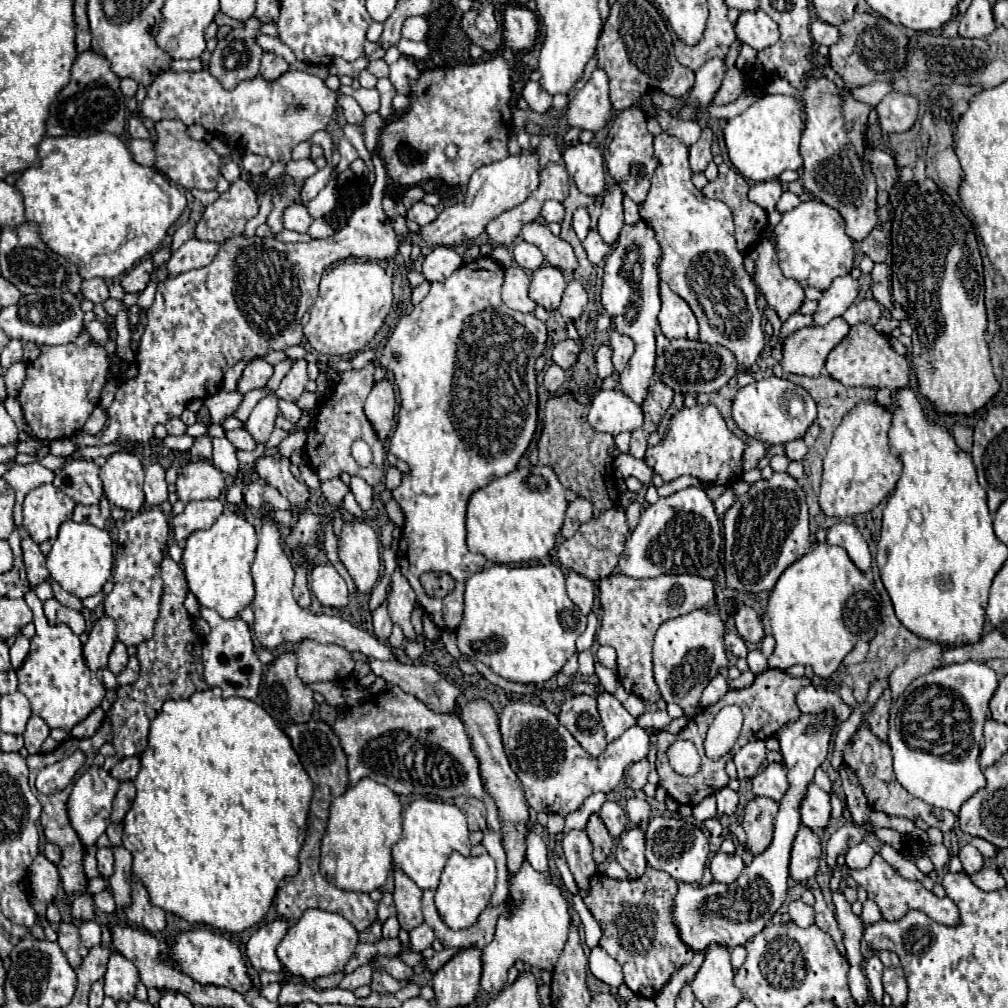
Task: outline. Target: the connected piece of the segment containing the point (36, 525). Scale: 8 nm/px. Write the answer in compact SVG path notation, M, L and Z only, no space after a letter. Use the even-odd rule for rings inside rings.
M52 483L40 485L32 489L22 503L22 525L38 545L44 541L52 541L58 533L60 523L72 517L74 505L76 503L66 493L60 493L60 489L56 489Z

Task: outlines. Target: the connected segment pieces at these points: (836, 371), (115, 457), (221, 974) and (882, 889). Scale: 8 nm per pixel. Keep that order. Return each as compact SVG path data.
M860 323L860 325L852 327L848 337L844 337L844 341L840 341L830 351L830 355L826 359L826 371L846 387L868 385L868 387L880 387L880 389L884 389L884 387L896 389L896 387L904 387L908 383L910 365L908 365L906 357L898 355L890 347L886 335L876 333L874 327L868 323Z
M112 453L100 467L100 479L104 483L104 495L110 503L132 513L144 509L144 467L134 453Z
M194 929L178 933L172 945L172 959L176 961L176 965L180 965L180 969L184 969L184 973L204 985L224 985L236 989L238 993L244 993L252 987L240 949L212 929Z
M878 853L874 855L874 859L870 861L868 867L848 869L848 875L852 879L856 879L856 883L868 891L868 899L872 899L880 907L882 919L886 919L886 921L898 921L912 909L924 911L930 919L934 919L942 925L956 925L960 921L960 913L950 899L938 899L932 891L926 891L920 881L908 881L908 879L900 877L898 871L890 863L886 863Z

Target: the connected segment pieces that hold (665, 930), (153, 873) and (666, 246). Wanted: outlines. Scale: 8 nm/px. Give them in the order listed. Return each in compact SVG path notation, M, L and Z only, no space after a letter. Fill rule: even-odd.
M648 867L640 879L616 881L616 879L610 879L604 875L596 875L596 877L592 877L590 887L592 887L590 893L580 891L580 895L584 897L584 903L590 909L590 913L602 925L604 935L600 939L600 947L606 949L608 955L612 955L622 965L624 983L628 985L628 989L632 989L638 997L654 999L656 993L660 993L660 989L664 987L664 981L668 981L668 977L672 977L672 969L676 969L676 965L684 965L684 961L692 959L692 949L680 939L678 927L674 925L672 911L670 911L674 897L678 893L678 881L674 877L670 877L666 871Z
M206 689L194 693L190 699L178 699L178 701L166 701L162 705L160 715L152 721L150 725L150 735L148 735L148 747L140 755L140 773L134 779L136 785L136 799L132 803L132 809L124 817L124 835L122 835L122 845L132 853L134 863L132 871L134 875L144 883L148 889L152 905L158 905L164 911L170 911L188 923L202 923L218 931L228 931L228 933L240 933L258 921L268 913L272 899L276 895L278 883L284 877L292 877L298 869L298 851L300 845L304 843L306 837L306 817L310 811L310 801L312 801L312 791L314 785L304 771L296 751L292 749L290 737L280 729L280 725L254 701L244 699L244 697L228 697L224 699L220 695L220 689Z
M660 133L654 137L654 147L658 151L660 165L652 179L652 189L648 193L646 203L640 207L640 215L656 229L656 239L662 245L662 259L660 259L660 279L670 285L674 293L678 293L694 311L700 323L700 341L704 343L718 343L732 353L740 361L742 369L748 369L756 363L760 351L764 349L764 333L760 327L762 313L756 305L756 287L750 275L744 269L744 255L736 249L734 239L734 225L732 225L732 211L716 199L706 199L690 181L690 165L688 165L688 147L682 141L670 137L668 133Z

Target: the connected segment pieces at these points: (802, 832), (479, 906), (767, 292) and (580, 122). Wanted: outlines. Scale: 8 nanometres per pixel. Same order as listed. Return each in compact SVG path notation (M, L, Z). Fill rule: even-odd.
M800 825L798 835L794 839L792 847L792 859L790 859L790 877L794 881L808 881L816 875L818 861L822 855L822 841L820 837L806 825Z
M454 853L442 871L442 879L434 897L434 903L442 921L450 929L466 929L476 925L480 913L488 907L494 887L496 887L496 867L490 855L462 857L460 853Z
M764 239L758 247L758 261L756 261L756 285L762 291L762 295L768 301L768 307L772 307L780 321L786 321L790 315L794 315L802 303L804 303L804 289L798 281L786 279L778 267L776 247L772 241Z
M596 67L582 89L574 93L566 109L568 125L588 131L598 131L606 127L612 119L612 103L608 97L608 75L604 69Z

